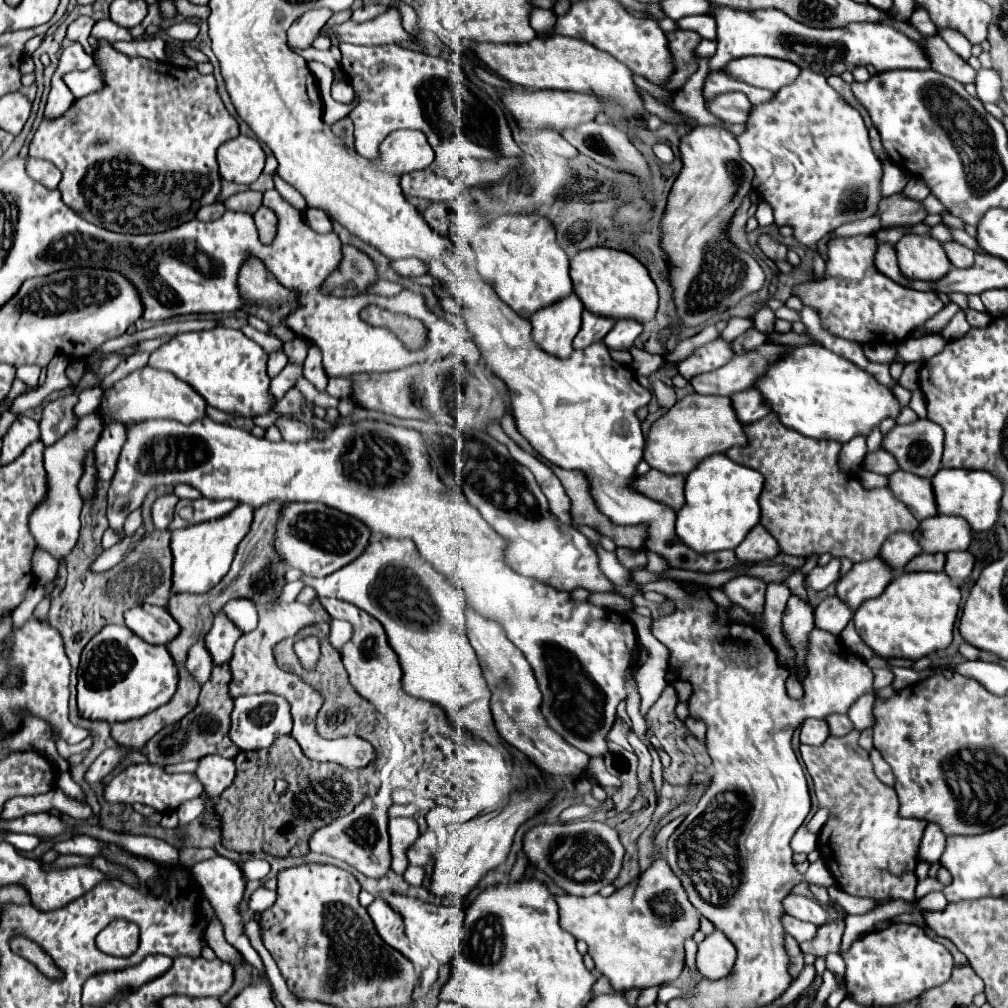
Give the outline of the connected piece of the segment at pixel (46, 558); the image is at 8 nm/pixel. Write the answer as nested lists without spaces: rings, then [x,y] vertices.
[[[35,548],[33,550],[31,570],[33,570],[33,576],[41,584],[47,584],[57,576],[57,566],[59,566],[59,562],[47,550],[43,550],[43,548]]]

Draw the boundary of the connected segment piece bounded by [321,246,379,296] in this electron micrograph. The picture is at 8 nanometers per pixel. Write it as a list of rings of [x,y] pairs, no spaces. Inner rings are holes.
[[[343,246],[341,266],[323,282],[323,292],[331,296],[361,294],[369,284],[379,280],[375,264],[357,248]]]

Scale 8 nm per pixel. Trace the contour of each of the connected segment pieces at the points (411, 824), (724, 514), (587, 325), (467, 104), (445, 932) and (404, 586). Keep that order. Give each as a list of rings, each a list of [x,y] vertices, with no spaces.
[[[391,818],[389,836],[391,836],[391,854],[393,854],[391,870],[395,870],[397,874],[403,874],[409,866],[405,860],[405,850],[417,840],[419,826],[413,818]]]
[[[725,454],[705,458],[693,472],[687,474],[685,506],[677,512],[675,532],[683,544],[697,554],[719,550],[733,550],[747,532],[759,522],[759,494],[763,490],[763,476],[757,470],[735,464]]]
[[[583,310],[583,324],[581,324],[579,334],[573,340],[573,348],[581,350],[581,348],[587,348],[593,342],[601,342],[605,338],[605,334],[613,328],[613,324],[615,322],[611,318],[597,316],[597,314]]]
[[[339,44],[339,50],[343,54],[341,68],[351,78],[353,90],[361,96],[359,106],[349,114],[349,118],[355,124],[355,150],[357,154],[365,158],[375,158],[379,144],[389,134],[389,130],[399,128],[413,128],[421,130],[431,148],[435,150],[435,160],[425,172],[409,172],[401,178],[401,188],[405,196],[417,196],[427,198],[433,202],[447,202],[453,200],[463,184],[463,178],[459,176],[461,162],[465,158],[473,160],[495,160],[501,156],[519,156],[519,146],[515,144],[511,130],[507,126],[503,108],[485,92],[475,88],[463,74],[463,70],[457,64],[445,62],[441,58],[433,58],[427,54],[405,50],[397,44],[389,46],[377,46],[377,48],[363,48],[355,44]]]
[[[383,894],[383,900],[387,900],[401,916],[405,922],[405,932],[407,936],[411,936],[415,940],[415,944],[423,950],[429,950],[439,964],[451,964],[457,948],[459,948],[459,940],[463,938],[463,922],[465,922],[465,912],[455,908],[455,906],[437,906],[437,904],[429,904],[429,902],[421,902],[415,898],[407,898],[401,894]]]
[[[381,538],[377,542],[369,542],[365,552],[343,566],[341,570],[325,576],[325,578],[301,578],[305,584],[313,586],[319,596],[335,596],[345,602],[351,602],[377,618],[387,632],[389,646],[399,656],[399,664],[403,670],[403,690],[415,698],[425,698],[429,702],[441,704],[441,708],[451,716],[457,728],[467,728],[471,734],[477,734],[479,740],[489,742],[495,752],[500,752],[505,760],[512,756],[503,739],[495,732],[493,717],[489,712],[489,688],[481,674],[479,660],[467,640],[465,632],[465,594],[461,588],[451,584],[443,574],[439,574],[431,564],[421,560],[413,540],[407,538]]]

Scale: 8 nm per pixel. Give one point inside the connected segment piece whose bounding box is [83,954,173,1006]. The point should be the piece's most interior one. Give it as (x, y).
(108, 984)

